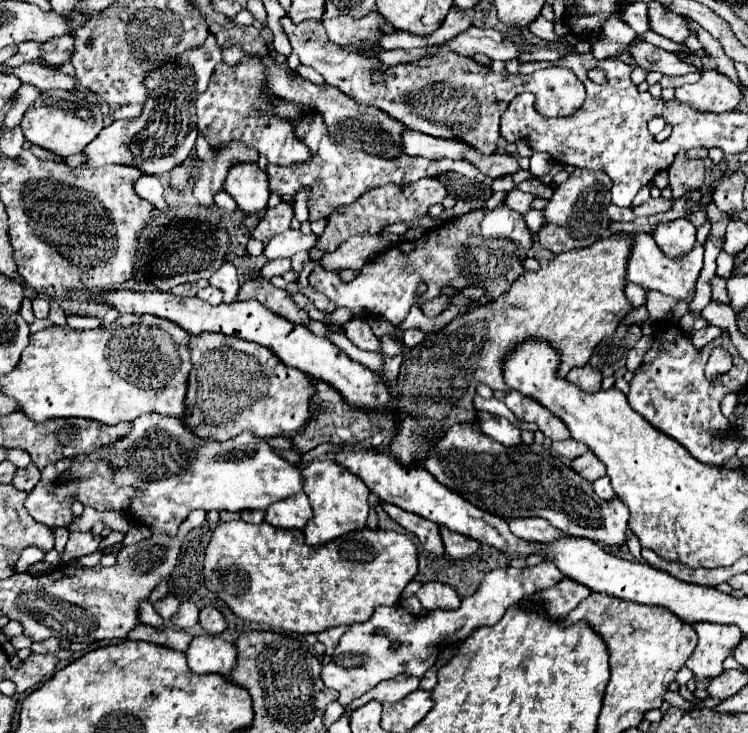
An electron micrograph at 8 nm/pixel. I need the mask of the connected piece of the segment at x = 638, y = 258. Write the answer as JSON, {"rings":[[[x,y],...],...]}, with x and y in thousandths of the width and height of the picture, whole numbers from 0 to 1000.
{"rings":[[[846,319],[846,347],[841,355],[841,368],[838,368],[841,385],[862,396],[878,396],[878,398],[894,401],[905,409],[918,409],[929,401],[929,387],[932,387],[937,366],[940,366],[940,336],[937,333],[929,333],[924,347],[913,349],[913,355],[897,355],[886,349],[886,344],[881,341],[870,319]]]}

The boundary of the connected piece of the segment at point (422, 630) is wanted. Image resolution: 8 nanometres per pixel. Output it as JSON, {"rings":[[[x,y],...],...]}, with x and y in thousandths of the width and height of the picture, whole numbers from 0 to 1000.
{"rings":[[[726,764],[718,772],[707,775],[667,775],[654,780],[640,797],[638,808],[619,816],[616,827],[603,835],[574,835],[571,840],[555,840],[539,827],[507,827],[499,840],[485,851],[472,851],[464,865],[456,868],[453,881],[448,884],[448,900],[432,909],[429,928],[437,939],[453,944],[453,960],[464,963],[475,952],[485,950],[512,928],[523,928],[533,920],[563,925],[571,911],[576,911],[592,881],[622,873],[638,854],[664,851],[680,824],[691,824],[699,816],[742,799],[753,783],[747,775]]]}

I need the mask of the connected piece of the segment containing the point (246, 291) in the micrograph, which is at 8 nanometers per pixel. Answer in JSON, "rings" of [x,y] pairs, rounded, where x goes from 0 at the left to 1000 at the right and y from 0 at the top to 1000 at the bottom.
{"rings":[[[357,379],[328,382],[320,396],[320,409],[346,409],[354,420],[384,434],[386,439],[410,442],[410,426],[402,423],[381,396],[368,393]]]}

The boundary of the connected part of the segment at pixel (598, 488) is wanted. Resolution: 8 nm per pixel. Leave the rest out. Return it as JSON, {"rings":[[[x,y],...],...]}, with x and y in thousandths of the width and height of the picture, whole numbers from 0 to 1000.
{"rings":[[[806,649],[806,652],[795,655],[795,658],[793,658],[793,668],[795,668],[795,674],[798,674],[801,679],[806,679],[806,682],[822,679],[822,671],[820,671],[820,666],[817,666],[817,660],[814,660],[814,649]]]}

